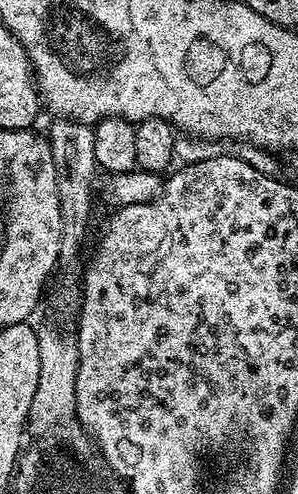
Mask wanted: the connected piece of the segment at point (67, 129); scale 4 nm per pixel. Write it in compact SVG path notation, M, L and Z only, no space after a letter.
M62 117L50 120L50 122L47 140L51 147L51 159L55 163L55 179L59 187L61 242L59 243L55 282L48 294L47 305L49 301L50 311L59 320L73 323L81 316L81 294L83 292L83 285L79 280L83 273L81 244L85 241L89 227L89 215L93 211L93 197L95 201L95 178L99 173L95 159L95 135L93 126L85 125L81 121L72 121Z

